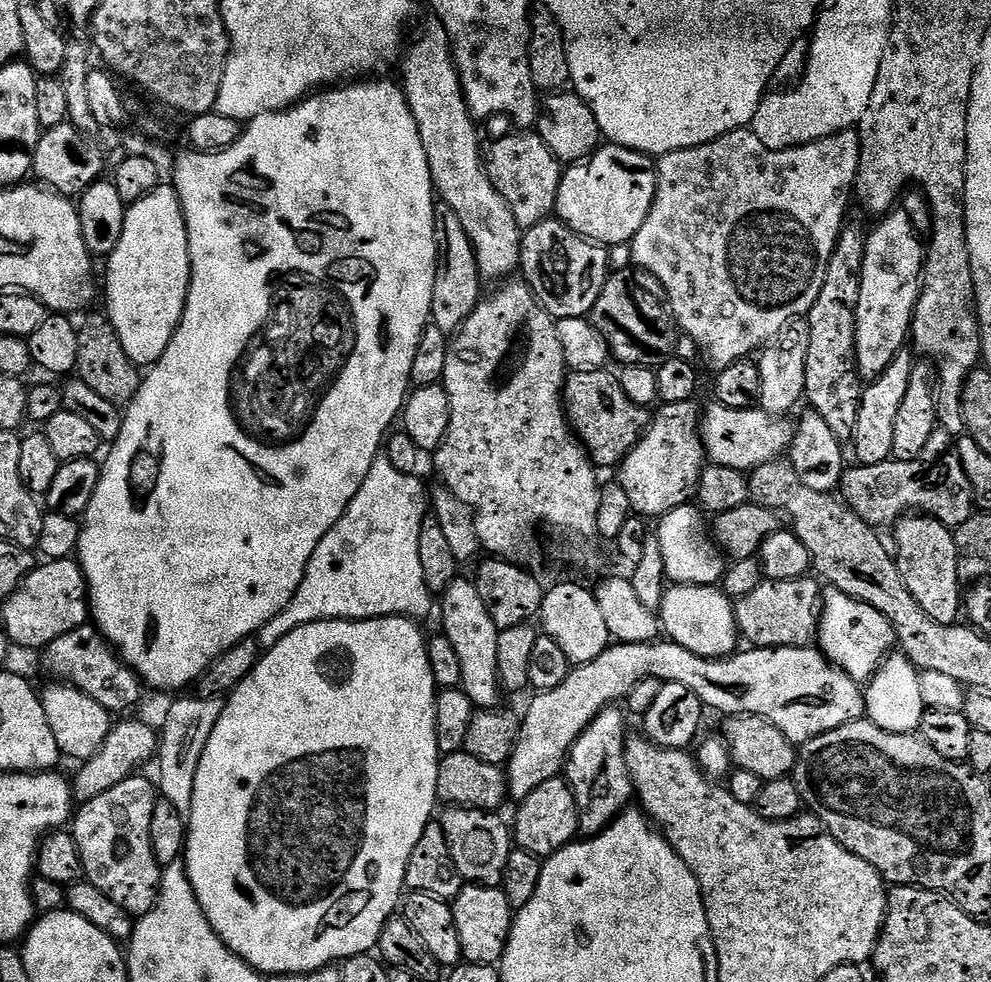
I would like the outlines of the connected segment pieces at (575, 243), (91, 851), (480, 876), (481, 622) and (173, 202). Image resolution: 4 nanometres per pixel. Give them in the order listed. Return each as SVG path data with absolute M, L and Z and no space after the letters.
M549 218L538 222L521 235L519 271L522 273L524 283L530 286L536 301L552 315L553 320L585 318L591 313L594 302L598 302L598 294L602 294L602 286L610 275L608 248L594 244L591 240L585 240L577 232L566 227L558 218Z
M133 774L92 801L79 805L70 824L84 867L83 879L98 886L106 898L118 902L133 918L145 916L156 905L162 875L162 866L154 858L150 842L150 818L154 818L158 788L140 775L144 774Z
M449 807L448 812L442 817L444 833L450 842L450 854L454 858L454 866L464 875L468 884L484 884L488 888L499 888L504 883L504 871L506 870L506 858L514 850L514 837L510 831L509 825L503 824L501 818L494 812L483 812L473 808L453 808Z
M457 578L442 594L444 600L444 628L442 635L450 638L454 651L462 665L462 682L460 687L470 698L477 709L495 708L501 703L502 689L496 659L498 658L498 638L500 629L494 626L494 618L486 610L486 602L482 602L482 594L478 594L475 583L471 579Z
M161 183L146 198L127 205L118 246L106 257L108 309L106 315L122 342L122 350L138 366L160 361L174 338L192 281L188 231L175 187Z

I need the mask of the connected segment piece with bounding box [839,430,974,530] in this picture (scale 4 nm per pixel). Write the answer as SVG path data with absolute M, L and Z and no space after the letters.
M936 431L926 442L926 450L918 454L916 460L902 462L901 460L887 460L878 466L852 466L845 471L844 479L840 481L839 491L842 493L844 503L848 504L858 518L865 520L867 524L881 526L880 524L895 525L901 516L919 510L923 515L933 516L938 522L942 522L947 528L956 529L962 526L974 514L974 501L972 487L966 478L966 470L962 470L962 462L956 453L954 437L945 432Z

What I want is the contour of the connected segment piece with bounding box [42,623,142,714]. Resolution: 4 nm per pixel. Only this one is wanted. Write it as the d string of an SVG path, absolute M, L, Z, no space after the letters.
M91 623L83 624L78 630L70 630L70 634L62 634L62 638L54 638L54 642L50 642L47 648L43 649L42 656L44 656L45 670L50 675L56 676L52 678L61 684L77 688L82 694L94 698L94 702L98 702L110 714L117 714L116 712L131 713L128 711L140 700L140 688L142 689L140 677L120 659L119 652L100 635L100 629Z

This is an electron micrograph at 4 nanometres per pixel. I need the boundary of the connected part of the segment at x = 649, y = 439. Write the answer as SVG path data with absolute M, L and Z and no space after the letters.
M695 399L687 400L686 402L674 402L673 404L665 404L659 410L660 413L655 413L654 419L649 423L648 429L644 432L644 437L639 440L634 447L628 452L627 458L624 460L623 464L619 465L618 482L626 490L626 494L630 494L630 506L632 507L633 513L641 518L649 518L648 516L653 516L653 518L659 518L665 516L670 510L674 510L678 506L689 503L695 497L698 486L700 485L700 476L703 474L706 467L706 453L704 451L704 442L700 438L700 421L702 419L702 408L701 405L696 405L697 401Z

